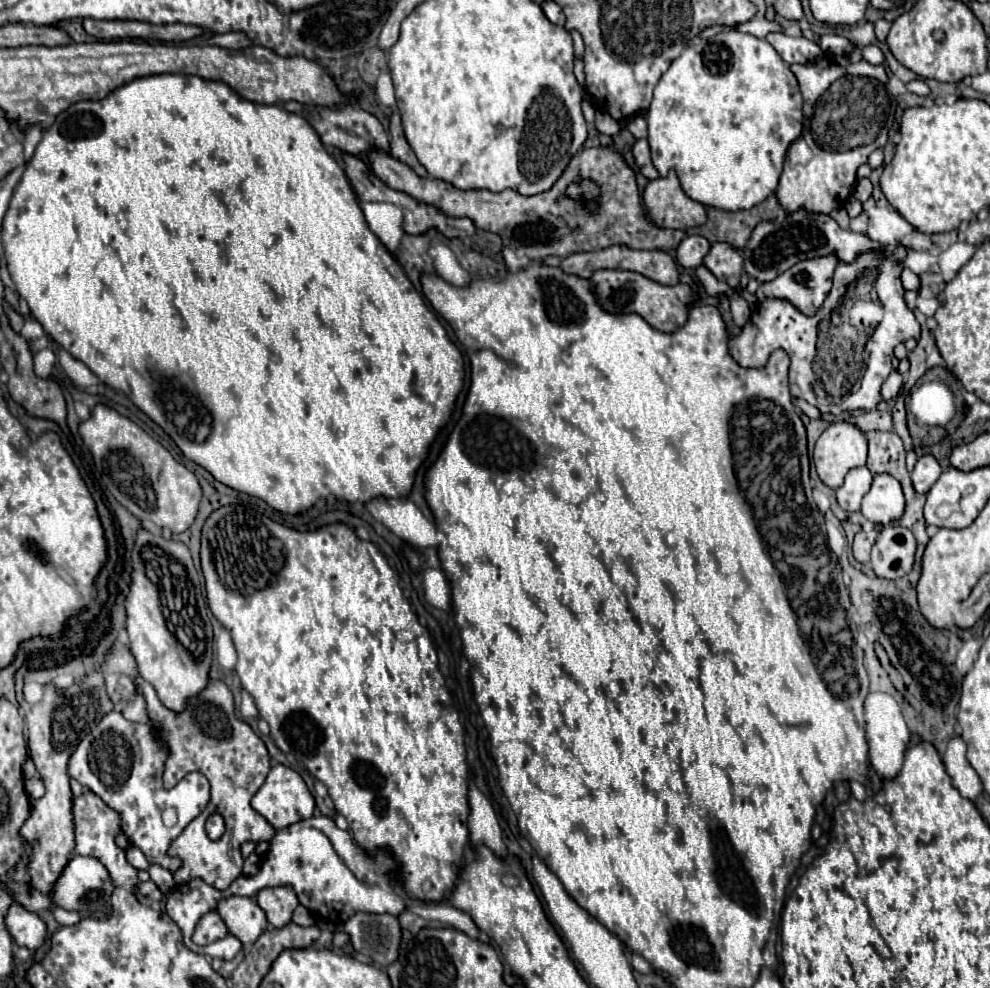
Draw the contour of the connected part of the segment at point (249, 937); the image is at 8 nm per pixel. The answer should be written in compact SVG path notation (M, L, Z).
M228 897L218 903L216 911L224 919L228 931L236 935L244 945L254 943L268 929L266 913L254 899Z

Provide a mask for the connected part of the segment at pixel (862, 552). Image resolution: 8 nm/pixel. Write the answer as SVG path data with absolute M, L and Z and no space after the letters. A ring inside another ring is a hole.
M878 529L856 533L854 543L852 543L852 551L854 551L856 561L860 561L860 563L868 563L870 561L870 549L872 549L876 539L878 539Z

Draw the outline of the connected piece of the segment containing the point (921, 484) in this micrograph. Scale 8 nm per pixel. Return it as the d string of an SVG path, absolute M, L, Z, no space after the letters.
M922 455L918 457L914 471L912 471L912 485L918 493L928 493L930 487L938 481L942 469L938 461L932 455Z

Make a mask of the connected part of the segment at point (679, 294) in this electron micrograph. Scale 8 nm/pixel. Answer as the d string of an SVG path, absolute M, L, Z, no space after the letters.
M600 269L592 275L592 283L596 285L596 297L598 303L616 315L622 313L638 313L644 317L654 329L672 333L678 327L682 327L688 319L688 309L692 303L692 289L684 283L678 285L660 285L640 273L634 271L614 271L614 269Z

